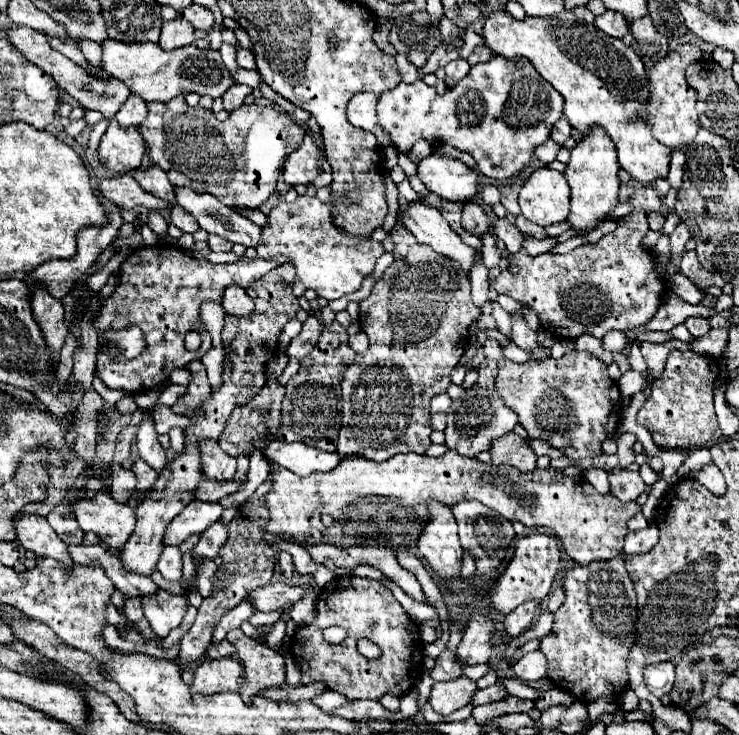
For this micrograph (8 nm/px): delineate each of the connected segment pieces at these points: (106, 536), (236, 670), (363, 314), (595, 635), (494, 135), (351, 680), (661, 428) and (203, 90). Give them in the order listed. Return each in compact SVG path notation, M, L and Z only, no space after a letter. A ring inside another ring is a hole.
M106 492L92 498L76 498L72 510L84 532L98 534L112 548L122 548L134 532L136 510L116 504Z
M204 658L204 662L194 672L192 692L210 696L216 692L238 692L240 676L244 674L242 664L236 658Z
M396 224L392 228L390 236L394 242L394 262L392 262L392 266L388 266L384 270L382 278L374 284L372 294L364 302L360 302L360 326L370 338L370 348L364 356L362 354L356 356L354 364L348 366L348 370L344 372L344 380L340 384L342 386L342 426L340 426L340 438L338 438L338 454L342 458L356 454L356 456L364 456L364 458L374 460L374 462L384 462L384 460L392 458L394 454L400 454L400 452L424 454L424 450L430 446L430 434L432 434L432 428L428 424L428 420L430 420L430 398L448 390L450 372L458 364L458 360L462 358L462 354L466 352L466 348L470 344L468 328L480 316L480 310L472 304L472 298L470 298L470 280L468 280L468 276L464 276L464 272L460 272L460 268L456 268L454 260L444 260L444 256L432 252L432 248L428 248L426 244L420 244L412 236L412 232L408 232L404 228L404 224Z
M650 524L646 530L628 532L626 540L630 540L630 552L622 552L612 560L598 560L588 566L574 566L564 576L564 604L554 612L554 626L550 634L540 640L540 650L548 660L548 678L554 686L570 692L576 700L590 704L600 696L618 698L628 686L628 670L626 660L632 642L636 640L636 592L632 580L624 568L624 558L628 554L646 554L658 542L658 528Z
M492 56L488 62L472 66L470 74L460 80L454 88L448 88L444 96L438 96L430 86L422 80L414 84L400 82L394 90L388 90L380 96L378 102L378 118L384 130L392 136L394 146L408 154L416 140L424 138L432 144L450 144L458 150L464 150L474 156L480 174L494 180L514 180L524 170L524 166L532 160L534 148L546 140L550 140L552 124L562 116L562 96L556 92L532 64L520 56L508 60L504 56Z
M344 576L328 582L318 596L316 618L300 626L290 642L290 652L300 666L300 684L324 682L326 688L340 692L346 700L380 700L384 694L402 696L418 684L422 678L422 640L418 624L404 612L392 592L374 580ZM328 626L342 626L348 638L342 644L330 644L324 640L322 630ZM360 638L368 638L382 648L382 658L364 658L356 644Z
M672 350L664 374L652 384L652 394L638 410L638 424L648 428L654 444L664 450L688 450L714 444L722 438L712 404L712 388L720 376L718 360L712 356Z
M106 40L102 44L102 68L110 76L124 80L130 92L142 96L146 102L168 102L180 94L194 92L198 96L222 96L232 84L230 70L220 58L218 50L200 50L198 46L182 46L176 50L162 50L158 44L124 44L116 40Z

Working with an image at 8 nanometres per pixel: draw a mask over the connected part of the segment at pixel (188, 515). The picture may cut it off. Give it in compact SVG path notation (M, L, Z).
M190 502L166 528L164 546L180 546L188 536L204 532L208 526L218 522L222 514L222 506L218 502Z

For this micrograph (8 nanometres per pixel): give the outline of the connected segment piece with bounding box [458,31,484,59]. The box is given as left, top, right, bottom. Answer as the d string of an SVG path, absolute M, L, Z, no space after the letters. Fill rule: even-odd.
M467 31L463 37L464 44L459 52L458 58L466 59L473 52L474 48L479 45L484 45L484 39L481 35Z

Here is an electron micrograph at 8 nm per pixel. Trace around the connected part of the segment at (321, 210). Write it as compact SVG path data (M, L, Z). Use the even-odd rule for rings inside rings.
M298 196L292 204L288 202L280 202L276 204L270 214L266 216L266 226L262 226L262 240L260 240L260 248L258 256L260 258L270 258L274 254L288 254L294 268L296 268L296 282L294 282L294 296L302 296L306 290L316 290L318 296L326 298L326 300L336 300L342 298L344 294L356 292L362 284L362 280L374 270L374 264L378 260L380 254L384 254L384 248L380 242L372 240L372 238L348 238L342 230L338 230L332 224L332 204L322 204L316 196Z

